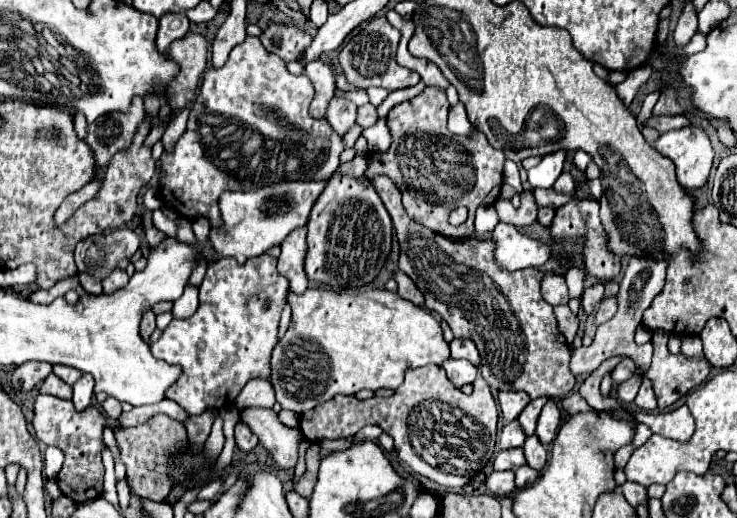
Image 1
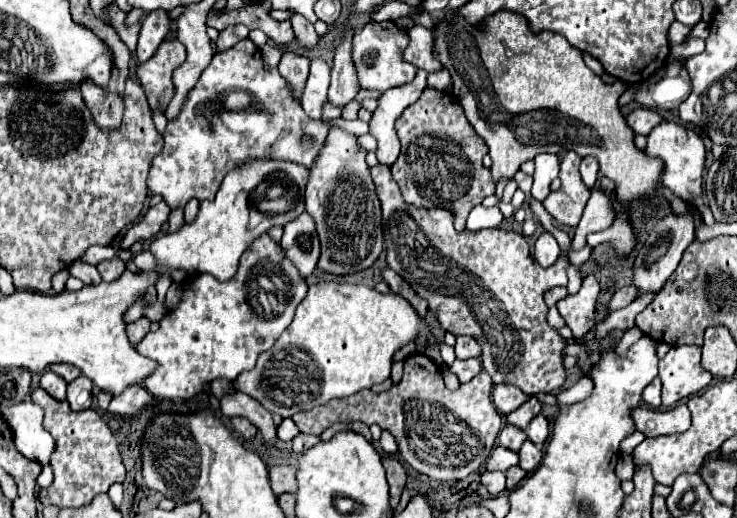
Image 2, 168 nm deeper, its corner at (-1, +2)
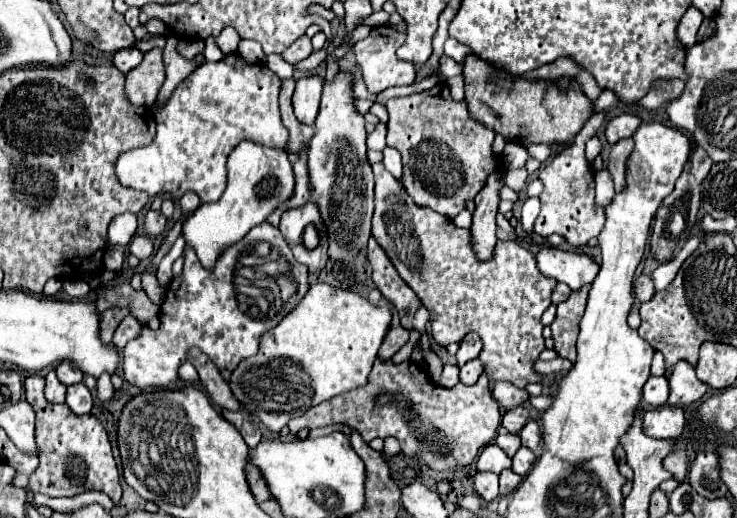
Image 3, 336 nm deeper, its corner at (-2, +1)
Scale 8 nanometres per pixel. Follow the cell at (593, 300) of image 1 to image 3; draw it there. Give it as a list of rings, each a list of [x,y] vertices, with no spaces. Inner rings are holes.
[[[584,285],[582,289],[572,291],[566,301],[558,303],[556,319],[550,325],[552,339],[554,339],[554,351],[558,353],[558,357],[576,361],[578,325],[580,325],[580,317],[588,301],[588,291],[590,291],[590,285]]]

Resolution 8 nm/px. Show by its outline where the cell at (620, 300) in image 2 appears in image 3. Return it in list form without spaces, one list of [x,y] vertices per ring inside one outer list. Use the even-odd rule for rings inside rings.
[[[640,275],[634,281],[634,295],[638,301],[650,301],[654,297],[656,289],[654,289],[654,281],[650,275]]]

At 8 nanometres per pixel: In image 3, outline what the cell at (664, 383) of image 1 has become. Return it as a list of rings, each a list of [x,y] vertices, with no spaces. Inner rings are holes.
[[[680,361],[672,375],[670,375],[670,399],[668,405],[690,405],[704,397],[708,391],[708,385],[704,385],[698,377],[692,365],[686,361]]]

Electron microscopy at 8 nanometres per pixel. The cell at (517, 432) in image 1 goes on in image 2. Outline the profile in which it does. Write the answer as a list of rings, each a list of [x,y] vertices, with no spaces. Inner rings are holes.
[[[507,424],[507,426],[503,426],[503,430],[499,434],[499,444],[513,450],[513,452],[517,452],[521,448],[521,444],[525,442],[525,438],[527,436],[525,436],[525,432],[521,428],[515,428],[515,426]]]

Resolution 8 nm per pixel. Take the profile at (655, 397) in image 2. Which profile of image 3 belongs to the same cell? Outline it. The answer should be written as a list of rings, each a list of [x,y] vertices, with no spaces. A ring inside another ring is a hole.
[[[650,377],[644,385],[642,401],[652,407],[664,407],[668,401],[668,379],[666,377]]]

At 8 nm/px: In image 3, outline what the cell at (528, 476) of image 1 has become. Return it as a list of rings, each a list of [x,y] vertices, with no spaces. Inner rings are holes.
[[[512,469],[502,471],[502,473],[500,473],[500,495],[502,495],[502,497],[504,497],[504,495],[510,495],[510,493],[518,487],[520,481],[522,481],[522,477],[516,475]]]

